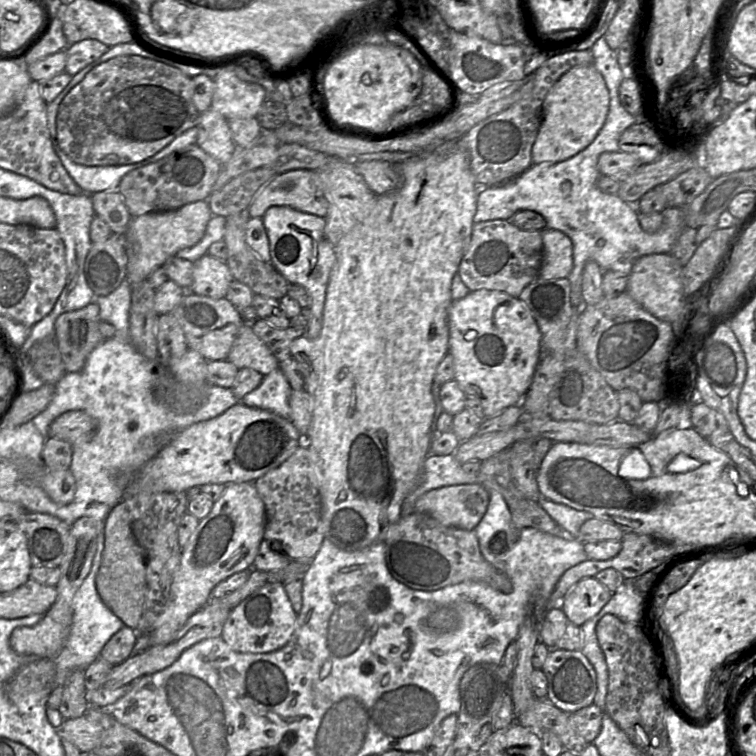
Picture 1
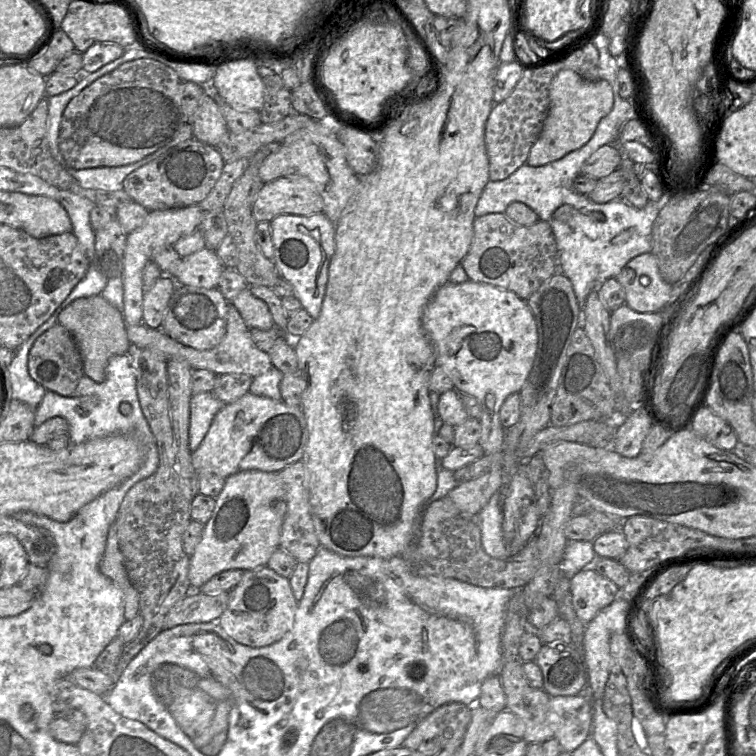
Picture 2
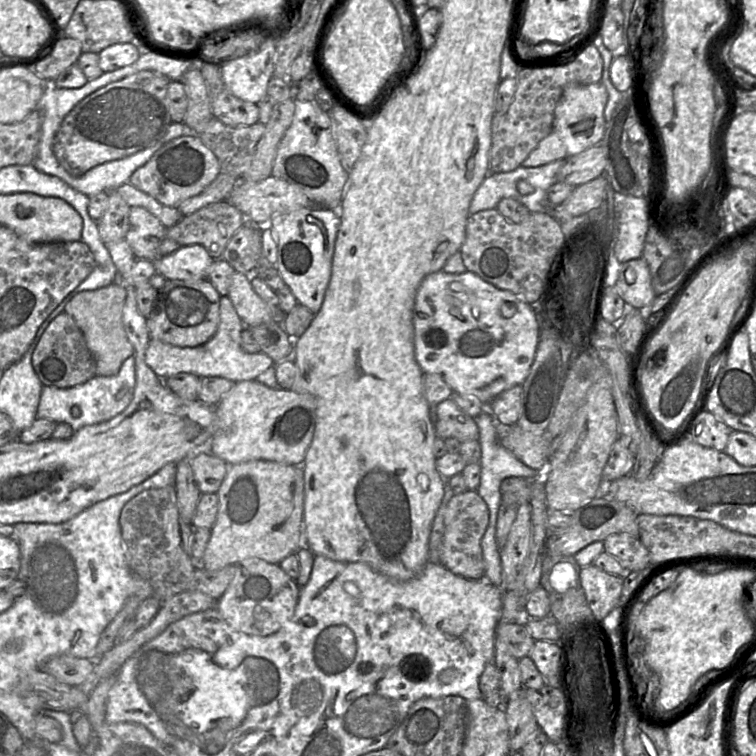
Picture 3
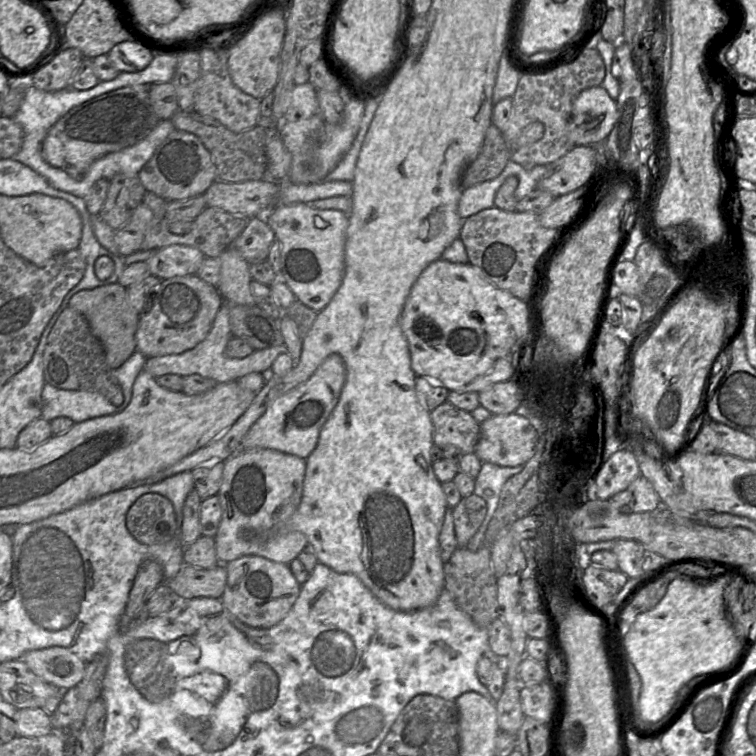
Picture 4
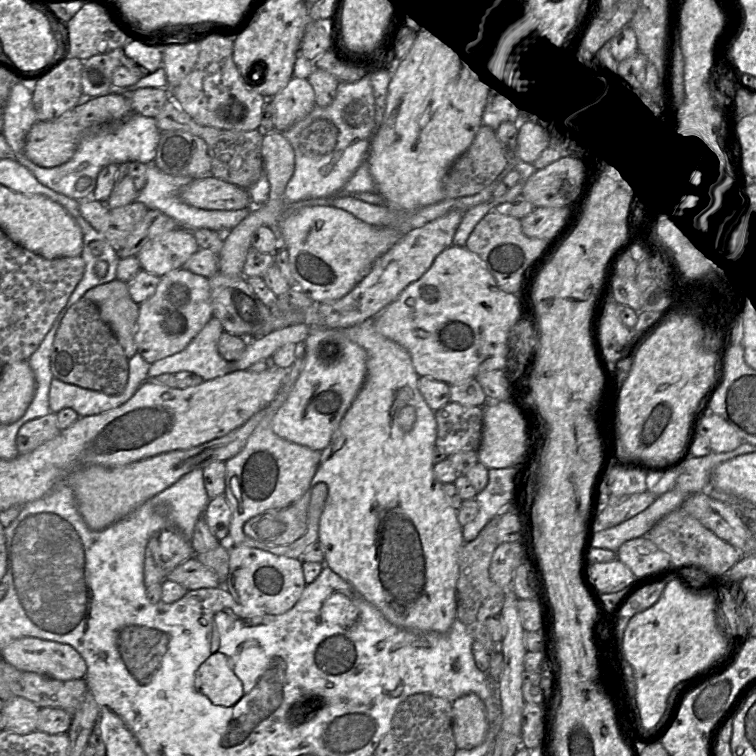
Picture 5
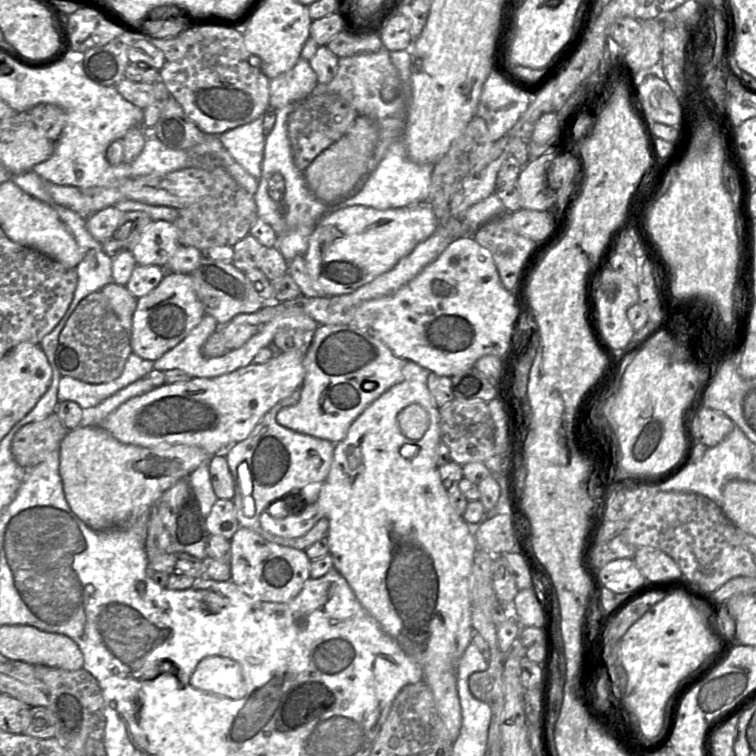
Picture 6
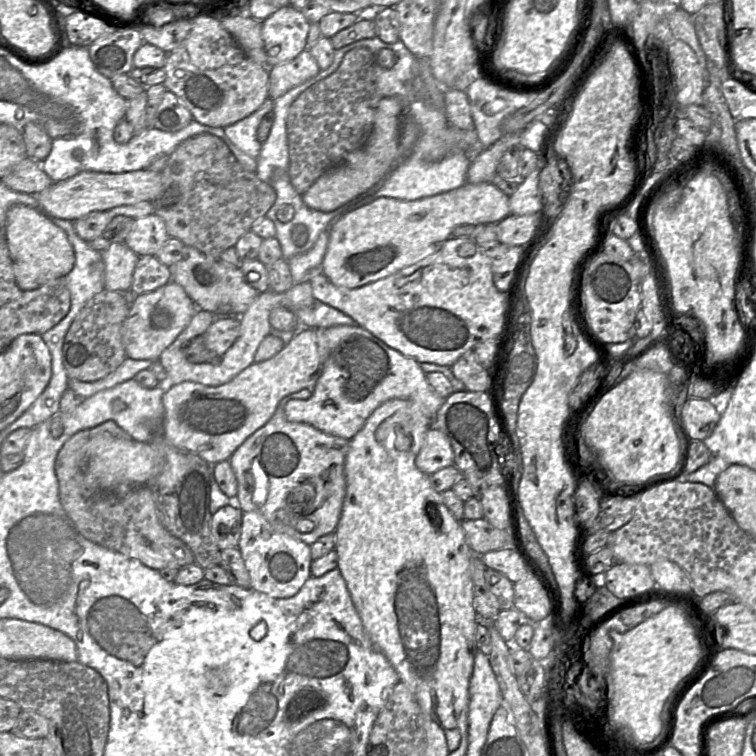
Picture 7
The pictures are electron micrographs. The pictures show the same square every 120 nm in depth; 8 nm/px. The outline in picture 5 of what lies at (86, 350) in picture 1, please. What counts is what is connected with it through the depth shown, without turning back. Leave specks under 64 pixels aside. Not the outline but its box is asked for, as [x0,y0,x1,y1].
[84,279,139,356]

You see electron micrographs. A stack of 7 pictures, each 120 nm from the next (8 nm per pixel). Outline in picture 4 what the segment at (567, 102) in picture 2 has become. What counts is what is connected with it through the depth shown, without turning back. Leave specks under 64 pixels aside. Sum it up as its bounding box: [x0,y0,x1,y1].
[570,86,617,145]

